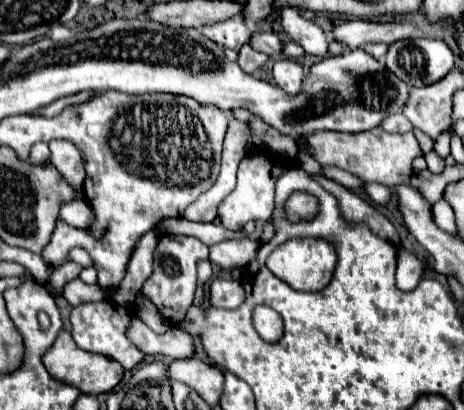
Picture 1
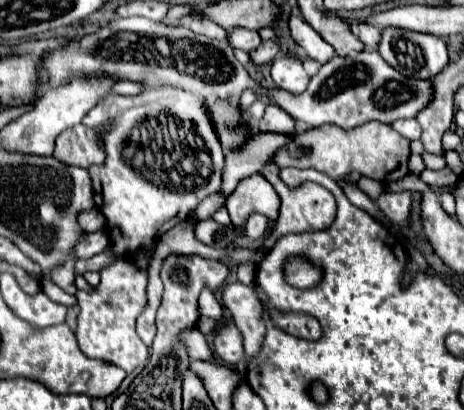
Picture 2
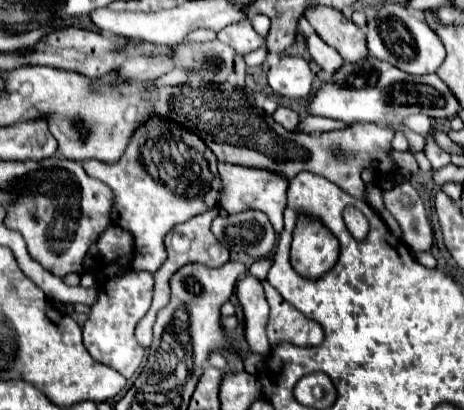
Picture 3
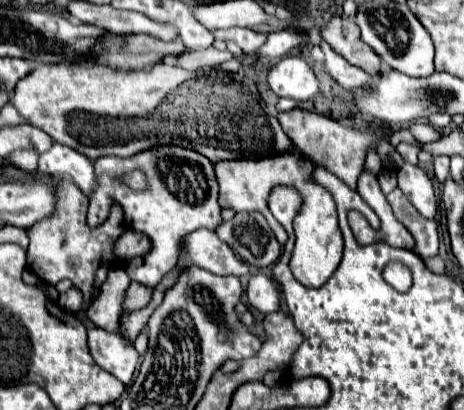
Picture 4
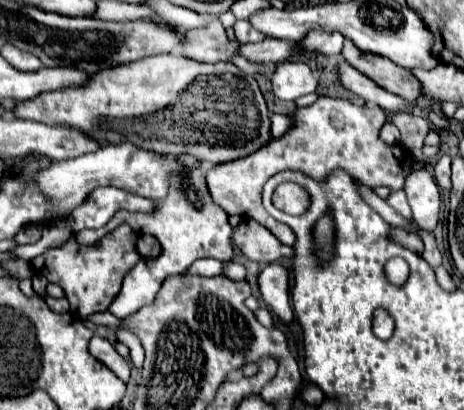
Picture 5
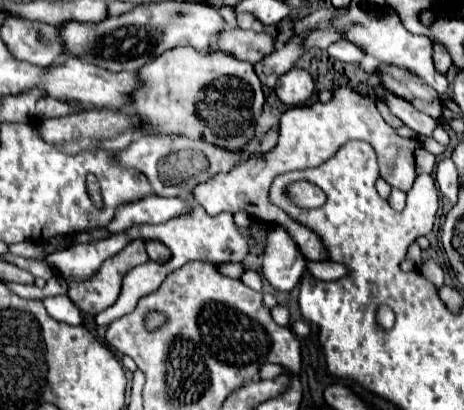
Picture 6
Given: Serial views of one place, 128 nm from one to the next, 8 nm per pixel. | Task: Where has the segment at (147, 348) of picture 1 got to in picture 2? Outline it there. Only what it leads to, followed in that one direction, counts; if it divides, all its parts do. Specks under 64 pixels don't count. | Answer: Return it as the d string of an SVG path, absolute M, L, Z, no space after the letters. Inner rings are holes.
M188 330L188 334L184 334L184 344L188 348L188 354L192 356L192 360L204 360L204 362L214 362L212 350L206 344L206 338L200 330Z

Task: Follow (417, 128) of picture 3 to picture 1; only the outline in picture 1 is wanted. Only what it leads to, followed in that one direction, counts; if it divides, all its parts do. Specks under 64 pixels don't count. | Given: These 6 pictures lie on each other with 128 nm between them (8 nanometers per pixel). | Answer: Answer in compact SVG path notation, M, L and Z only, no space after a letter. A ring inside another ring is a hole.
M392 114L392 116L388 116L388 120L384 120L384 124L380 124L380 128L388 130L388 132L404 134L404 132L412 132L414 124L406 116L402 116L402 114Z

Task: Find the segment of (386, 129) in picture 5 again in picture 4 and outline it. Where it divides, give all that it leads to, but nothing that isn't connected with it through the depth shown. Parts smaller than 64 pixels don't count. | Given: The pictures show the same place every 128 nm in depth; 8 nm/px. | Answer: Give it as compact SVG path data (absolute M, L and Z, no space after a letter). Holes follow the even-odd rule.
M371 146L365 159L364 169L378 175L382 168L382 162L379 156L376 154L375 147Z

